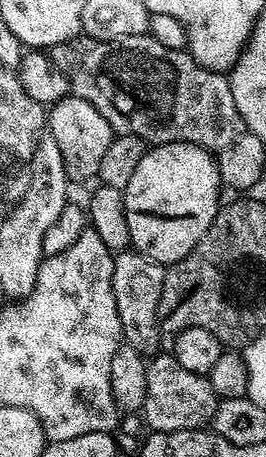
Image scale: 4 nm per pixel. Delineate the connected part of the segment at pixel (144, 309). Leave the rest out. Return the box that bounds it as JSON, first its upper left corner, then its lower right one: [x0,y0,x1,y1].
[112,251,167,355]

